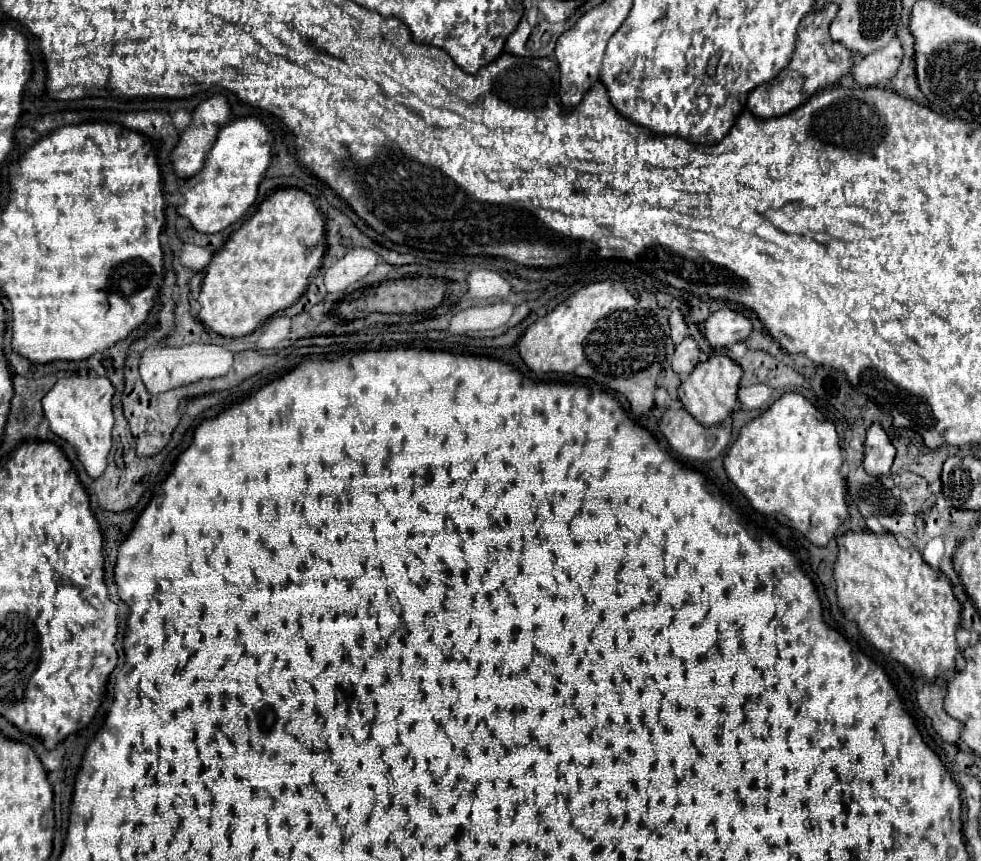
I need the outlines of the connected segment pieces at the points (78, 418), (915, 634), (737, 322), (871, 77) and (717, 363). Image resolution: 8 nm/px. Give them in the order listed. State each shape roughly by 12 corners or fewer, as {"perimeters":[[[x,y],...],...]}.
{"perimeters":[[[71,374],[43,398],[89,476],[111,450],[113,384]],[[893,534],[837,538],[837,602],[925,682],[957,670],[961,604]],[[717,310],[703,334],[713,348],[743,342],[753,332],[749,318]],[[899,38],[855,60],[859,86],[885,86],[903,60]],[[717,354],[681,382],[683,408],[703,426],[737,404],[743,368]]]}

